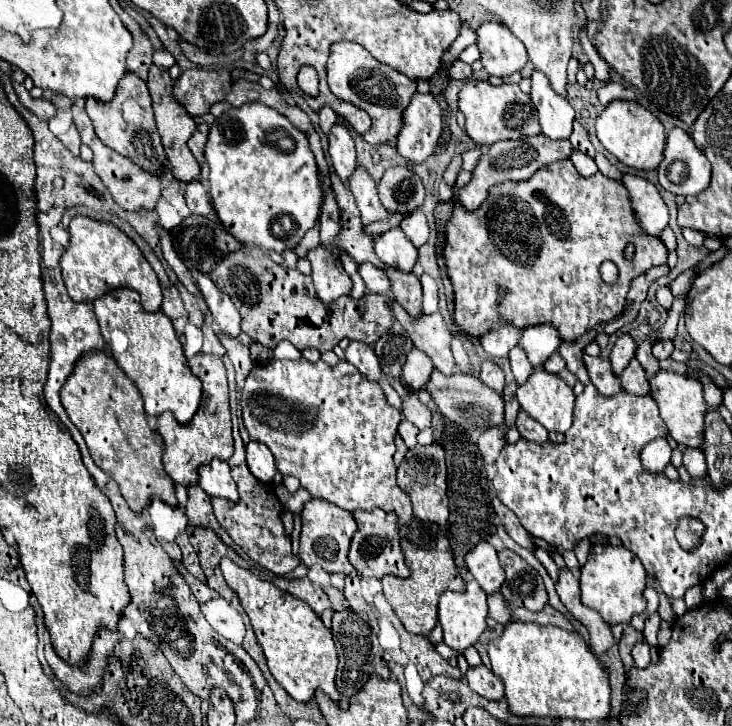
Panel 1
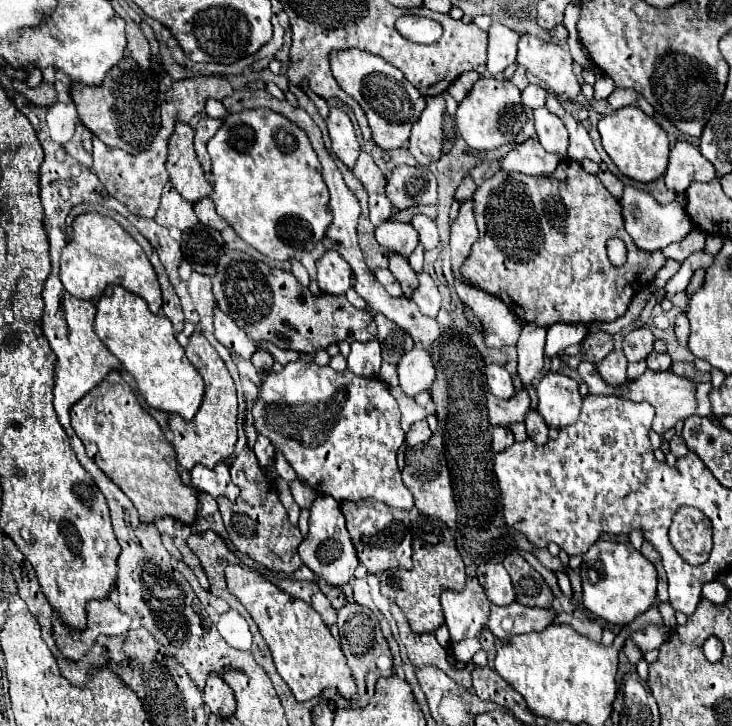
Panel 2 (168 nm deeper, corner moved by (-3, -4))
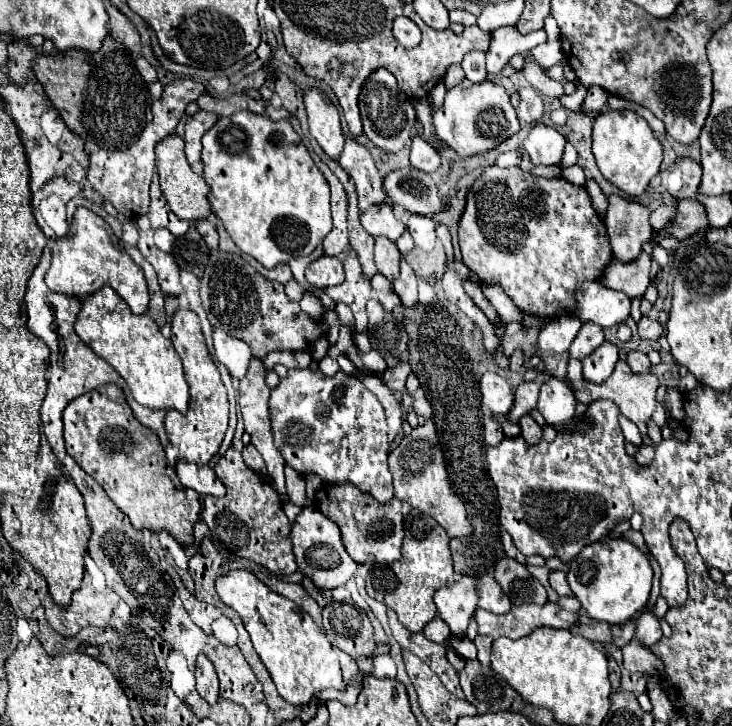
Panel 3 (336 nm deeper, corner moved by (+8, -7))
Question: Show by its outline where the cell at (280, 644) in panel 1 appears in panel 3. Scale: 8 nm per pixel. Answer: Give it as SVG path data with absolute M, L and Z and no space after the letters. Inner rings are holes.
M232 571L216 579L216 591L224 605L232 607L250 633L252 645L260 655L262 663L270 671L278 693L292 705L306 705L322 689L344 691L342 671L338 655L334 653L328 637L312 621L312 617L302 611L294 601L272 593L254 573Z

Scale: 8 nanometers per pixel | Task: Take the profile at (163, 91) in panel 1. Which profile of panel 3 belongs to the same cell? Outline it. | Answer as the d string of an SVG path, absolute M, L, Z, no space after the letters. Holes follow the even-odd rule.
M172 133L166 139L162 139L156 145L156 169L160 175L160 187L162 193L170 205L170 209L184 221L196 223L200 219L208 219L210 217L210 203L208 203L208 195L210 195L210 187L206 185L206 181L196 175L184 155L184 141Z

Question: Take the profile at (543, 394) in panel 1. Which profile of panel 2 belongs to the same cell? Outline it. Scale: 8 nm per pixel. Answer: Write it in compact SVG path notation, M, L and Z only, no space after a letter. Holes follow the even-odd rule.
M549 372L537 384L539 404L537 412L543 416L549 428L565 428L575 424L581 408L581 394L577 382L561 372Z

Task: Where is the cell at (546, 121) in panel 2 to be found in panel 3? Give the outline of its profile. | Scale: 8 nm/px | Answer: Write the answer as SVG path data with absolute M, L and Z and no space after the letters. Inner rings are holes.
M536 125L524 139L524 149L532 165L560 165L566 139L554 127Z

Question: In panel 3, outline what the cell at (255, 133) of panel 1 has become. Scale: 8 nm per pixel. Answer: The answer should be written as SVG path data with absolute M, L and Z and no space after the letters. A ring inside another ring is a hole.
M238 111L232 117L220 117L204 133L202 145L202 175L212 189L212 213L222 219L232 241L266 269L288 263L292 257L310 255L330 233L330 185L286 119L272 121L266 115Z

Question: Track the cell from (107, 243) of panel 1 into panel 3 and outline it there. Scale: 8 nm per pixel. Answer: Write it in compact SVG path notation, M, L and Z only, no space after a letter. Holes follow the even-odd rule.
M86 207L76 209L68 235L54 241L52 265L46 273L46 285L56 293L76 295L78 299L98 291L104 285L110 285L136 315L142 315L148 309L148 287L142 269L122 249L108 223Z

